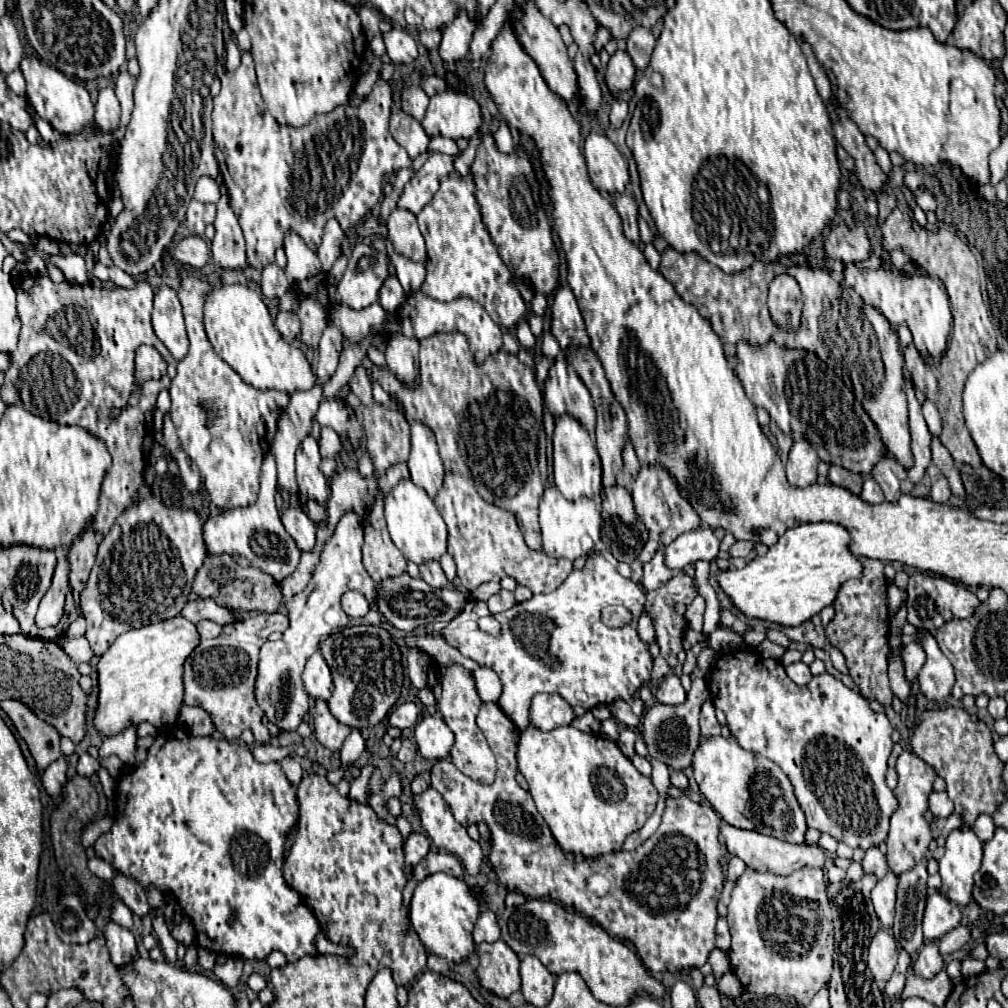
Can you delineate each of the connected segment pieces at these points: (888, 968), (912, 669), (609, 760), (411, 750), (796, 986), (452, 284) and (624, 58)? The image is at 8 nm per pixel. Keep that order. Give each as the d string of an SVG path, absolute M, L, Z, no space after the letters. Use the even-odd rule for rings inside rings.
M879 930L871 944L869 944L869 956L867 956L867 966L873 972L875 980L889 980L895 964L897 964L897 942L889 930Z
M911 642L909 646L903 648L901 652L901 658L903 658L903 664L905 664L905 678L909 682L913 682L925 662L925 652L921 650L921 646L917 642Z
M529 726L521 732L517 760L539 814L565 852L585 858L617 852L625 838L637 832L657 806L657 790L651 778L639 774L615 742L595 738L573 726L561 726L551 732Z
M403 740L403 746L401 746L401 750L399 750L399 754L397 754L397 758L401 760L401 762L411 762L413 758L415 758L415 754L417 754L417 748L415 748L415 744L411 742L411 740Z
M747 866L729 902L731 970L743 988L755 994L791 996L803 1006L831 982L833 920L821 868L801 868L789 876L759 872Z
M449 174L441 178L439 190L433 200L417 214L417 224L427 242L427 276L421 284L421 292L429 298L447 302L459 296L477 300L489 316L505 328L517 326L525 320L525 300L513 284L513 274L497 254L497 246L481 222L481 206L477 206L477 188L473 186L473 176Z
M617 50L605 70L605 82L609 86L611 92L623 92L629 90L633 86L633 78L635 78L635 66L629 58L627 52Z

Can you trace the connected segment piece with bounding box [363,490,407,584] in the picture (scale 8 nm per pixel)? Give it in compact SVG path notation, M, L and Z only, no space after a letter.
M379 490L375 504L371 506L369 514L363 518L363 566L369 576L379 584L381 580L395 578L407 570L407 560L401 556L399 548L393 544L387 532L385 516L383 516L385 494Z

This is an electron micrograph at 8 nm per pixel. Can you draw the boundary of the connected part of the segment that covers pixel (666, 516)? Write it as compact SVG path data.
M655 466L641 468L633 486L633 502L635 502L635 512L641 518L641 522L647 526L649 532L659 534L659 540L663 544L671 544L683 532L695 530L699 526L697 512L691 508L691 504L685 498L681 498L675 480L663 468L655 468Z

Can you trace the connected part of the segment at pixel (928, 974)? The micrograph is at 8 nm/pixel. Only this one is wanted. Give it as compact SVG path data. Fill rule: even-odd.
M925 944L923 950L917 954L917 960L913 964L915 968L915 974L925 978L925 980L931 980L935 974L939 974L943 970L943 958L937 950L937 944Z

